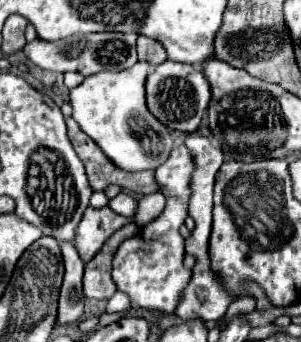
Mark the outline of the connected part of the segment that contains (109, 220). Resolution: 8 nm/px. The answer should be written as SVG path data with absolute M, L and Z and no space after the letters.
M88 207L82 215L82 221L76 229L76 239L74 239L74 247L80 255L80 259L90 261L100 251L104 241L128 221L132 221L132 219L114 215L114 211L110 211L110 207L102 207L102 209Z

